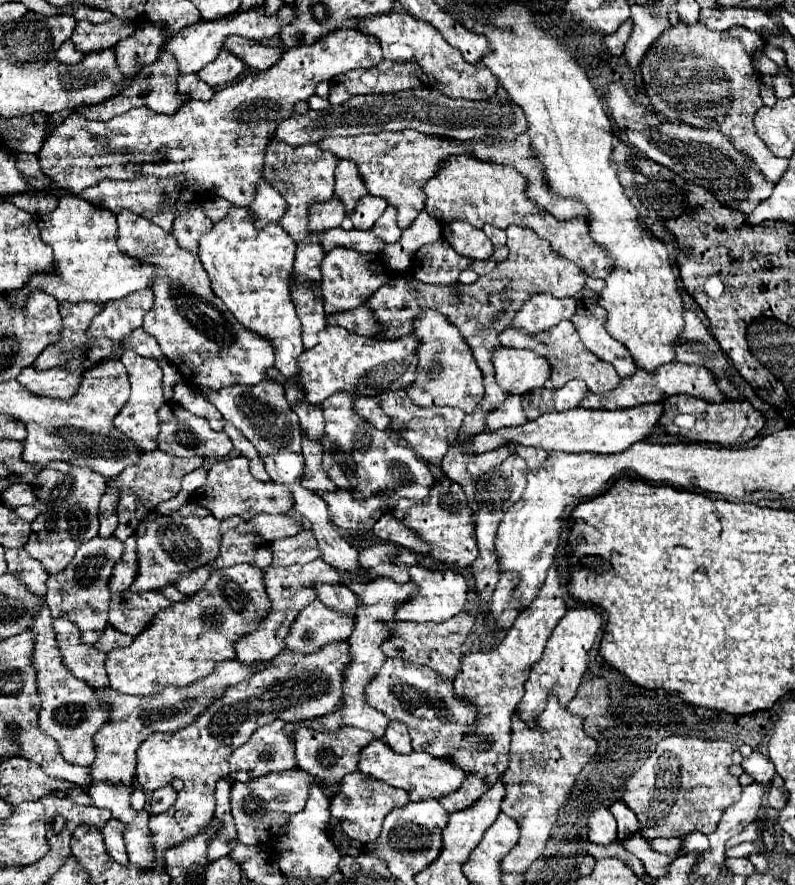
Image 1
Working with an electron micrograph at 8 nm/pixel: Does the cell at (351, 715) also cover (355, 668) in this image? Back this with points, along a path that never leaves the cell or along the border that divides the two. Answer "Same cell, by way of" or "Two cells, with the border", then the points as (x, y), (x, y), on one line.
Same cell, by way of (353, 712)

